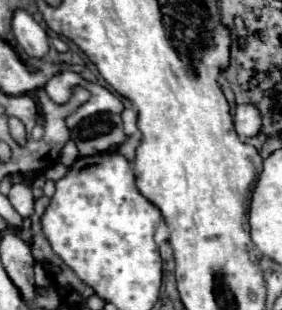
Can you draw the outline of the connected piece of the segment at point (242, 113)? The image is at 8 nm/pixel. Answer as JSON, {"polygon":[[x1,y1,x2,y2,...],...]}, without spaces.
{"polygon":[[238,105,236,107,236,117,234,117,234,127,240,137,254,137,258,135,262,127,262,115,258,107,254,105]]}

